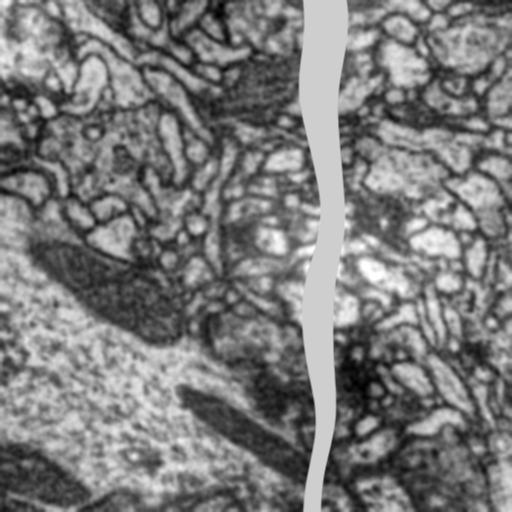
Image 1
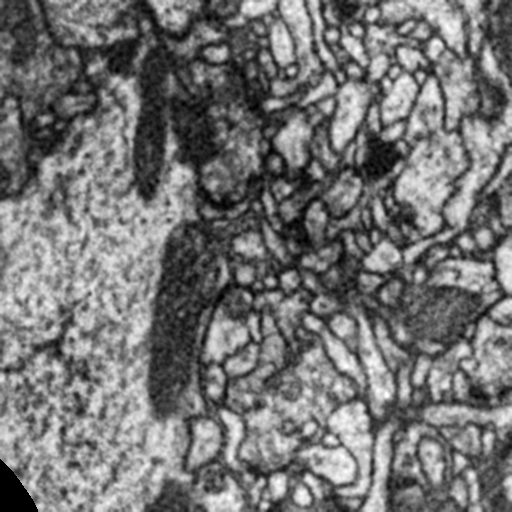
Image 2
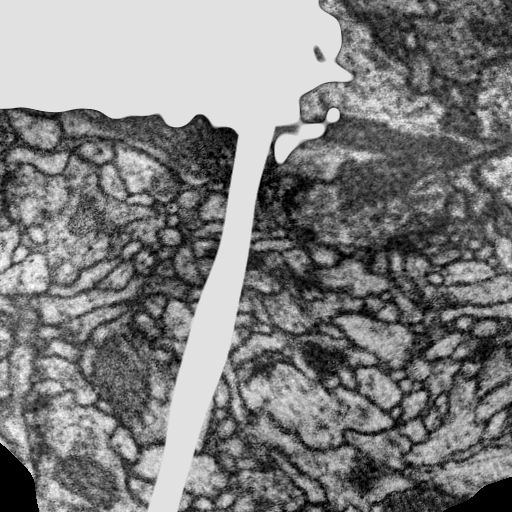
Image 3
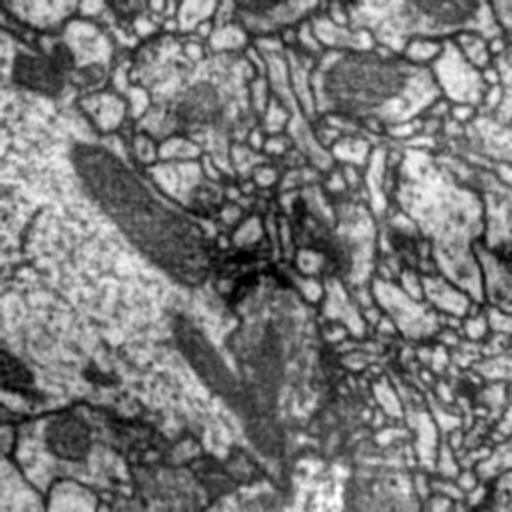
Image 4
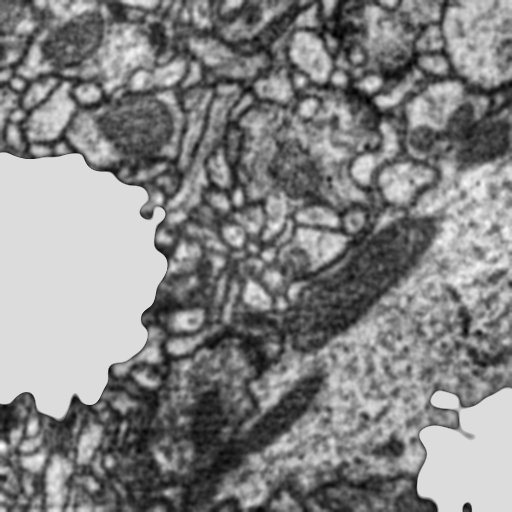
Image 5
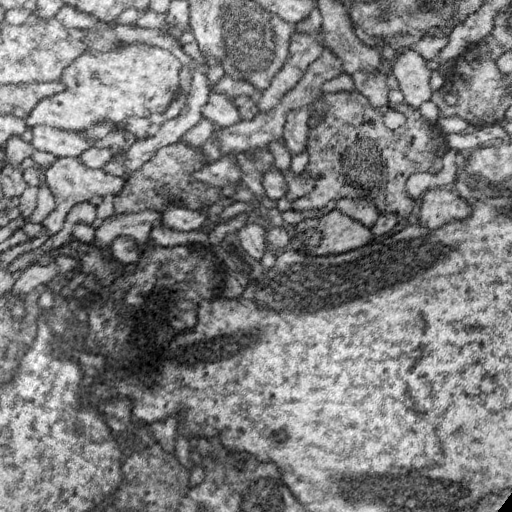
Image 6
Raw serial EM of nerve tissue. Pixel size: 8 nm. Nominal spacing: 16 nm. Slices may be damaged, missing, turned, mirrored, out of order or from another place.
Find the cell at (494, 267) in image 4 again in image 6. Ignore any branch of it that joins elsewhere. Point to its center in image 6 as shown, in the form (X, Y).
(19, 100)

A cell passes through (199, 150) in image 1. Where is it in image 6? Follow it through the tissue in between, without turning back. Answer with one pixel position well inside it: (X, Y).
(296, 130)

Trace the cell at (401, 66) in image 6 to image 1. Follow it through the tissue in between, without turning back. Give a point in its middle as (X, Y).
(93, 78)

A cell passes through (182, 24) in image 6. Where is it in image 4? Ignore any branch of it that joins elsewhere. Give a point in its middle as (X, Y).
(442, 107)

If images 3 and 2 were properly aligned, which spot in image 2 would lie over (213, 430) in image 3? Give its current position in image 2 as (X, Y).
(471, 254)

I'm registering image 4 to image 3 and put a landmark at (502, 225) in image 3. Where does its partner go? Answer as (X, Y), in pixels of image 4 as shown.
(362, 448)

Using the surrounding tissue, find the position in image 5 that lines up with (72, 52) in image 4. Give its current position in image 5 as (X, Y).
(452, 116)

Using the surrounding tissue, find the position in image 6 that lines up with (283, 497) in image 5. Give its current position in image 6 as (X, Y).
(167, 427)

